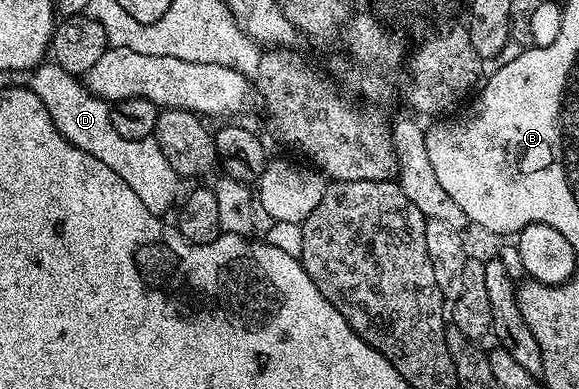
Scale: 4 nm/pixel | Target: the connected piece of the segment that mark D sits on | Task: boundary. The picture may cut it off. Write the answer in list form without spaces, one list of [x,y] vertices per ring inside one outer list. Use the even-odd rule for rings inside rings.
[[[43,61],[29,72],[28,86],[32,93],[36,93],[36,97],[40,97],[44,109],[48,109],[48,117],[52,117],[58,132],[72,146],[84,149],[84,153],[92,153],[96,161],[104,161],[104,165],[108,165],[112,173],[117,173],[136,192],[136,197],[144,201],[144,209],[148,209],[156,216],[165,216],[167,214],[165,211],[170,206],[173,208],[179,198],[180,176],[174,172],[172,165],[168,165],[168,157],[164,157],[158,142],[152,137],[148,139],[120,137],[120,133],[116,133],[110,120],[111,104],[93,95],[79,76],[77,79],[60,64],[50,62]]]

